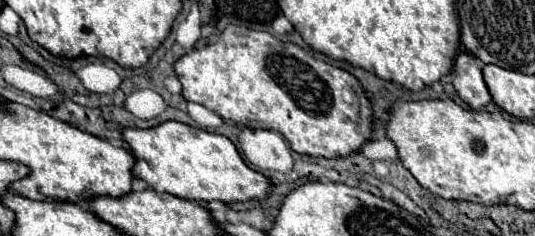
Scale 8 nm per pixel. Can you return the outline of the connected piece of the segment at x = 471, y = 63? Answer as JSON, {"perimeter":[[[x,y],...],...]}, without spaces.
{"perimeter":[[[459,54],[455,58],[453,74],[451,74],[451,84],[459,98],[473,110],[481,110],[491,102],[491,94],[487,90],[487,84],[481,76],[479,62],[473,54]]]}

